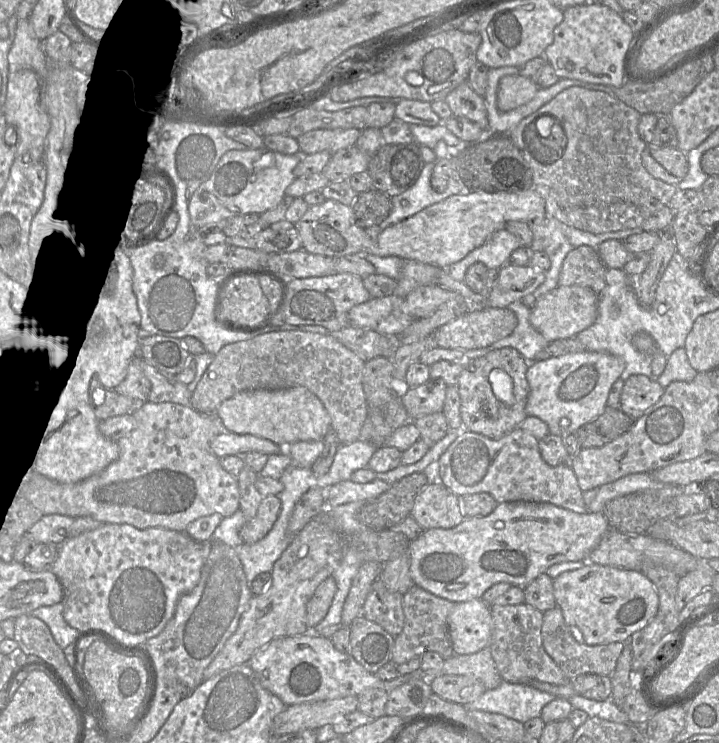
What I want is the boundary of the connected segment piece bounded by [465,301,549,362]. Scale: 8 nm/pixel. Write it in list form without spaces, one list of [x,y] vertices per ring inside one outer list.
[[[515,301],[508,307],[517,317],[517,326],[511,335],[482,349],[465,351],[465,360],[476,359],[501,348],[512,347],[528,361],[537,360],[538,354],[549,344],[530,323],[531,309],[521,301]]]

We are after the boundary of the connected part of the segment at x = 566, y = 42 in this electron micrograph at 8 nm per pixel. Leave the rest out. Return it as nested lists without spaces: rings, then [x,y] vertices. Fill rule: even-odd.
[[[584,4],[579,6],[572,6],[565,10],[563,10],[563,21],[554,29],[554,39],[552,44],[550,44],[544,51],[543,56],[545,58],[545,61],[547,61],[551,66],[553,67],[556,75],[560,79],[575,79],[580,80],[587,83],[592,84],[601,84],[601,85],[608,85],[613,87],[622,87],[626,80],[628,79],[626,73],[625,73],[625,58],[627,55],[627,52],[630,48],[630,45],[632,43],[634,32],[630,28],[629,25],[627,25],[622,17],[609,9],[606,6],[602,5],[596,5],[596,4]],[[567,64],[572,64],[573,67],[571,70],[567,70]]]

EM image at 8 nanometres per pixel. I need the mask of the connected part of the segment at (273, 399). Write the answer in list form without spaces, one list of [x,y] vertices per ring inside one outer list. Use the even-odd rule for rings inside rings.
[[[304,386],[242,391],[223,401],[215,415],[229,432],[265,438],[280,447],[298,441],[323,440],[331,429],[331,419],[323,403]]]

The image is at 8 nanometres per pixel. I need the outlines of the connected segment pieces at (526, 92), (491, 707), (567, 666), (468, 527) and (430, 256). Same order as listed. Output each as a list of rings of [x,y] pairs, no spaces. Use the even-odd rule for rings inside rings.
[[[520,74],[503,76],[497,87],[496,105],[507,112],[531,101],[539,87],[533,79]]]
[[[502,681],[498,687],[486,690],[470,704],[463,705],[468,710],[496,713],[524,724],[540,717],[545,705],[556,697],[539,691],[526,684]]]
[[[557,605],[543,612],[541,637],[545,651],[569,679],[573,679],[580,674],[610,676],[624,648],[623,642],[599,645],[588,645],[578,642],[566,624],[562,610]]]
[[[513,501],[498,503],[497,507],[484,517],[465,517],[457,526],[450,529],[431,528],[424,530],[417,538],[411,540],[408,545],[408,554],[410,559],[409,573],[414,585],[419,586],[428,592],[447,599],[452,602],[465,602],[472,599],[481,599],[484,592],[492,585],[499,582],[506,582],[512,586],[525,586],[541,573],[544,573],[548,567],[553,564],[587,560],[590,552],[599,544],[604,533],[610,528],[609,523],[603,512],[587,512],[580,514],[551,503],[545,502],[525,502]]]
[[[534,190],[524,192],[472,192],[452,195],[415,215],[385,228],[374,240],[368,253],[397,256],[447,269],[468,253],[486,243],[509,221],[542,224],[546,217],[545,201]]]

